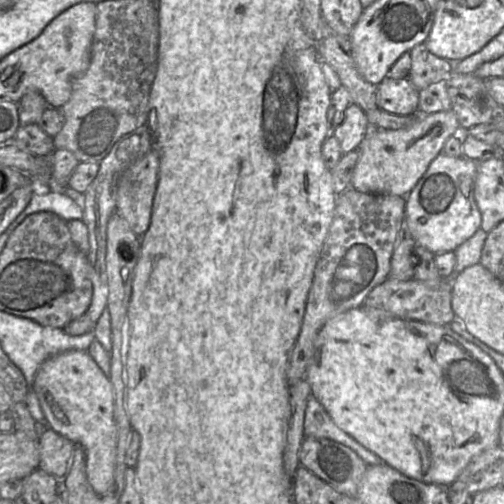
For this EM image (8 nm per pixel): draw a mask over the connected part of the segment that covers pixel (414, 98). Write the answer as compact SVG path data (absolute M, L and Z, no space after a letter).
M386 77L377 86L377 107L388 113L409 116L419 113L419 90L408 78Z

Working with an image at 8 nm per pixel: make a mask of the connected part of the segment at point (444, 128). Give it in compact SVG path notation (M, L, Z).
M452 109L419 115L411 126L403 129L371 129L356 149L359 158L351 187L363 193L406 197L425 174L430 163L442 153L446 140L460 133L460 124Z

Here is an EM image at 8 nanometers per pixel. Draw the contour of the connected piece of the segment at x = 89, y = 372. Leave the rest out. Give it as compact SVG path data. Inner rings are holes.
M70 350L50 357L40 366L33 390L44 413L46 426L83 447L91 485L98 491L107 490L114 478L117 443L110 379L88 351Z

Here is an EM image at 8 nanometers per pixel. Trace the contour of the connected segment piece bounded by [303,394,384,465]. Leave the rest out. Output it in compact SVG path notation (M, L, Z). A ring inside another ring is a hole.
M310 394L304 416L304 436L325 438L352 449L367 465L380 465L384 461L372 453L333 422L322 404Z

